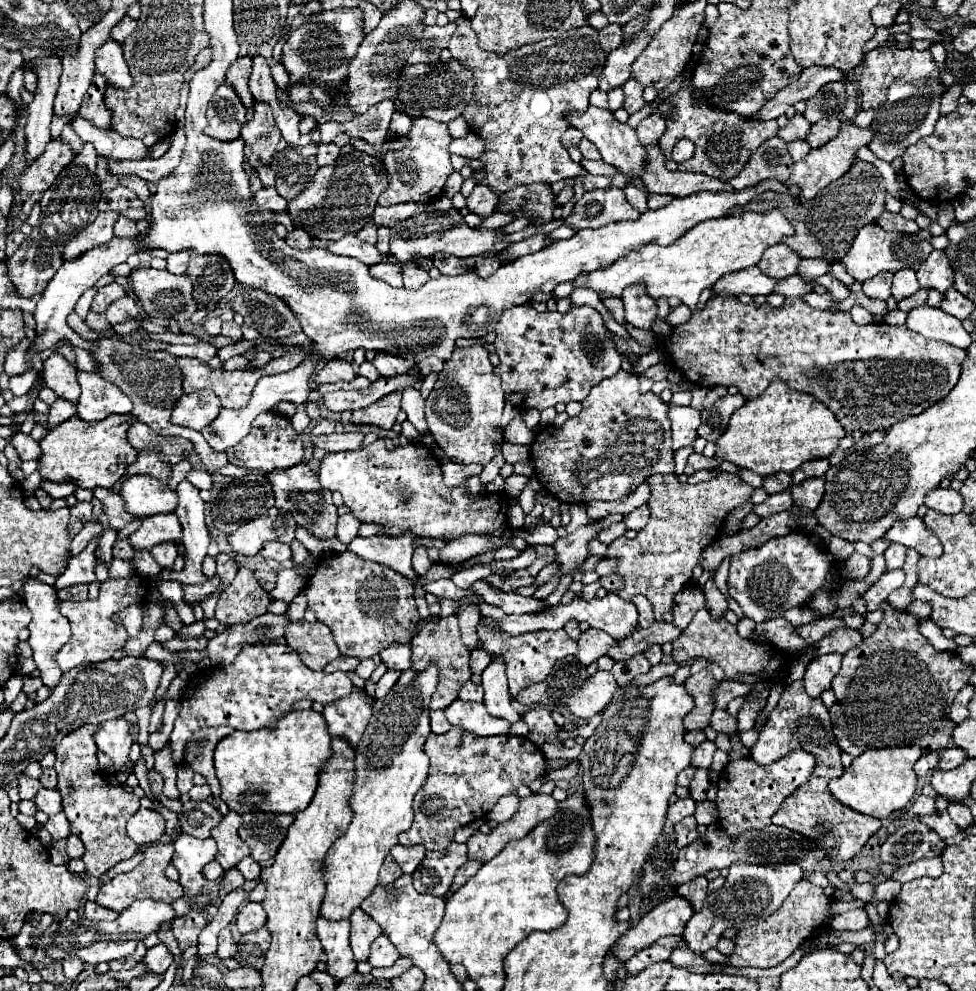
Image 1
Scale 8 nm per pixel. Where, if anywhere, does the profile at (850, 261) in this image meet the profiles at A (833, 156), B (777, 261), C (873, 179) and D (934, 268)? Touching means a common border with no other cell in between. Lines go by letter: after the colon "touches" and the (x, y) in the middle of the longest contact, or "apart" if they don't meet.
A: apart
B: apart
C: touches (854, 239)
D: touches (925, 260)

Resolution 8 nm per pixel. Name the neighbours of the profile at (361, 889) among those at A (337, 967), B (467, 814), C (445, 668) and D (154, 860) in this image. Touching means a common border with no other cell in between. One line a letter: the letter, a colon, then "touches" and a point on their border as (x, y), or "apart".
A: touches (333, 920)
B: touches (419, 788)
C: touches (436, 683)
D: apart

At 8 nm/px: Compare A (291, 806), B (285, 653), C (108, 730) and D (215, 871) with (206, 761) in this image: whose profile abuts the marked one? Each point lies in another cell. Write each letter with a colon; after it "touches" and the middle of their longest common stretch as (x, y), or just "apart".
A: touches (213, 761)
B: touches (201, 728)
C: apart
D: apart

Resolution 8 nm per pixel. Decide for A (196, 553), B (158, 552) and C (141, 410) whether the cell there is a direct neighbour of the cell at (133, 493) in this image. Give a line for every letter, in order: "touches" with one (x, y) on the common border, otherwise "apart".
A: touches (177, 500)
B: apart
C: apart

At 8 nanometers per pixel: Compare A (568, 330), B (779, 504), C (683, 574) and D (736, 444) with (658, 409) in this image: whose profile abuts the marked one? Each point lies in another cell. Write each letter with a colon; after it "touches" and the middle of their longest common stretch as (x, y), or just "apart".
A: touches (599, 382)
B: apart
C: touches (660, 473)
D: apart

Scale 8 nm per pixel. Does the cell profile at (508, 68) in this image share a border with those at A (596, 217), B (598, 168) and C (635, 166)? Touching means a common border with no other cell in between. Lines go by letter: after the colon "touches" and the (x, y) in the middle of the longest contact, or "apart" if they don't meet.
A: touches (597, 188)
B: touches (592, 174)
C: touches (575, 112)

